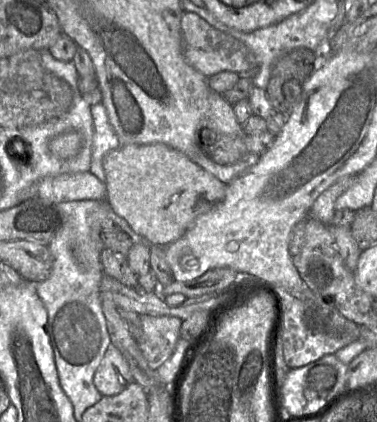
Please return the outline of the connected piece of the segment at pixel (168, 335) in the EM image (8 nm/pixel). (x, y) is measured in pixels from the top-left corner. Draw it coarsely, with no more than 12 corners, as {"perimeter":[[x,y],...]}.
{"perimeter":[[129,313],[125,320],[152,369],[171,357],[182,319]]}

